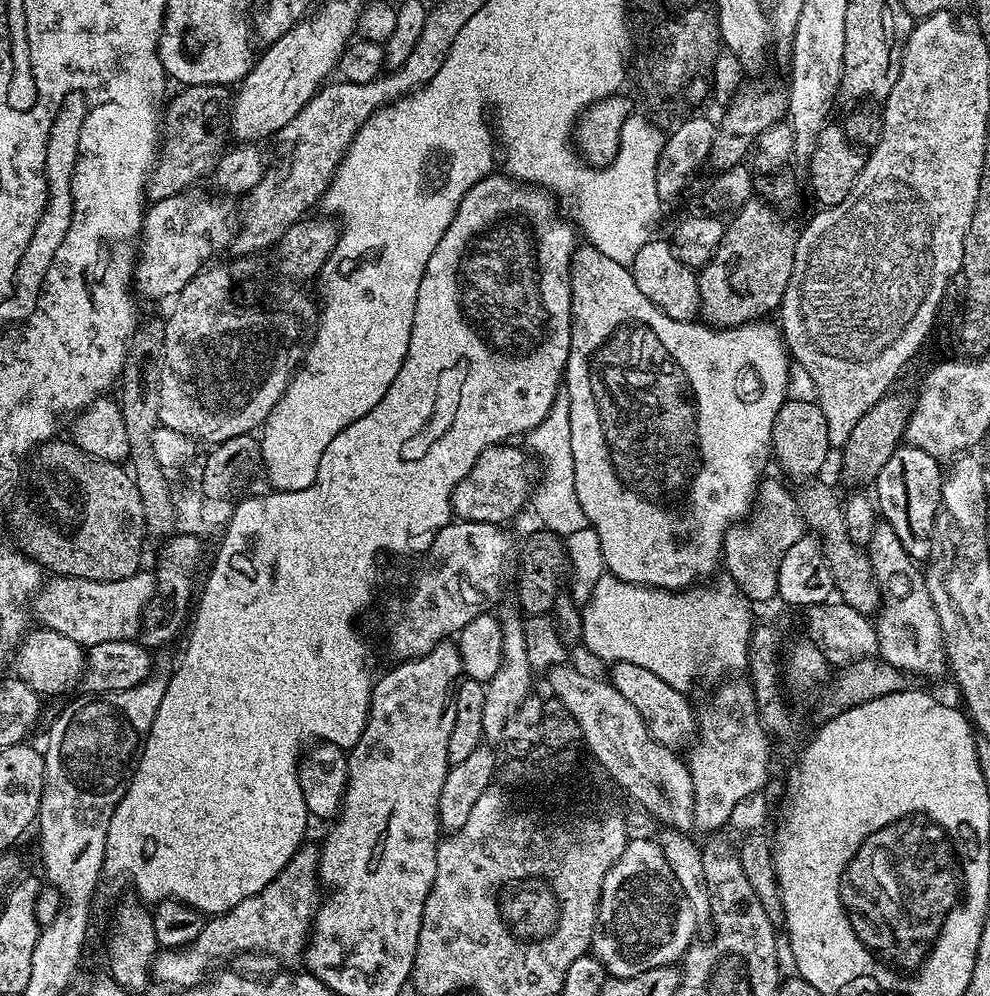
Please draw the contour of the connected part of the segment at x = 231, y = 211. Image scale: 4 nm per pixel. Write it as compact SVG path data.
M200 190L179 192L174 198L154 200L147 205L134 269L134 288L141 297L174 298L236 237L240 226L237 201L227 194L211 196L208 192L196 191Z

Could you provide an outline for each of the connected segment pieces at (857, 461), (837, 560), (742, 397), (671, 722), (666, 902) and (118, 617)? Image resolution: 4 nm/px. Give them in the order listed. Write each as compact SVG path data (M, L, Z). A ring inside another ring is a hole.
M890 390L878 402L874 402L874 406L858 420L858 426L854 426L850 438L843 441L844 476L852 484L871 485L886 462L889 462L890 456L901 447L914 396L912 392L896 391Z
M804 482L798 490L800 512L805 525L815 535L820 537L820 544L824 547L826 560L830 562L830 570L834 574L835 591L840 592L839 599L845 604L854 606L854 610L865 614L872 614L879 609L882 601L878 578L874 574L872 559L868 557L866 548L851 536L847 529L845 505L842 497L828 484L820 482Z
M581 243L576 252L572 255L572 337L570 338L570 354L568 355L568 365L564 371L563 383L566 385L566 395L570 406L570 448L574 454L574 486L578 494L578 502L586 514L589 525L596 529L598 538L601 539L602 554L604 555L605 569L611 575L632 583L642 583L646 586L658 587L662 590L683 590L691 588L697 582L704 582L713 575L712 571L716 567L720 568L724 555L724 535L732 525L741 523L753 510L754 501L757 496L757 487L762 480L760 471L764 468L768 456L770 460L770 449L772 446L772 427L776 421L776 415L782 405L784 405L788 392L788 364L790 365L790 353L785 345L781 329L775 323L762 324L764 322L751 322L740 324L736 327L712 327L704 322L685 322L670 318L642 290L638 290L638 282L634 282L631 267L627 264L619 264L606 254L602 254L596 248L595 243Z
M626 660L615 661L611 668L610 682L636 708L636 712L643 717L647 728L656 740L673 750L679 749L678 746L682 745L685 747L691 741L695 735L698 720L685 693L674 690L672 684L654 674L653 671L638 666L637 663L629 663Z
M629 839L622 858L610 866L600 891L600 905L596 911L596 925L592 935L591 951L604 963L609 977L628 978L651 968L673 965L683 957L697 939L694 908L683 890L682 883L675 877L670 862L664 853L664 844L652 840Z
M147 570L121 580L87 580L57 575L51 579L35 593L35 619L37 616L43 627L66 634L66 638L74 638L74 642L82 646L133 639L141 631L144 607L157 595L155 575Z

